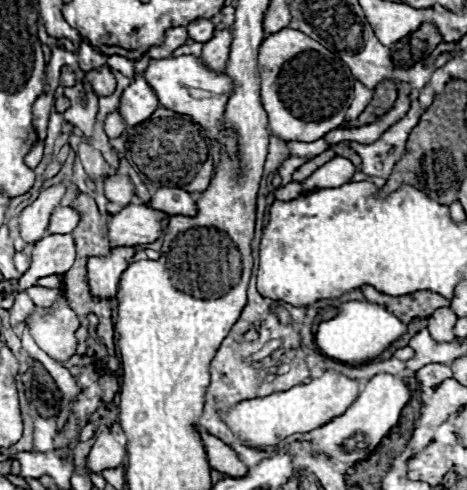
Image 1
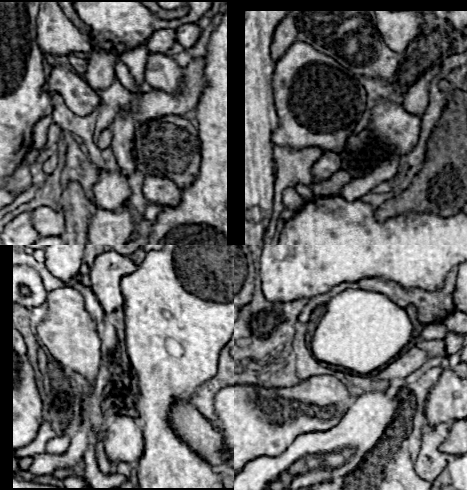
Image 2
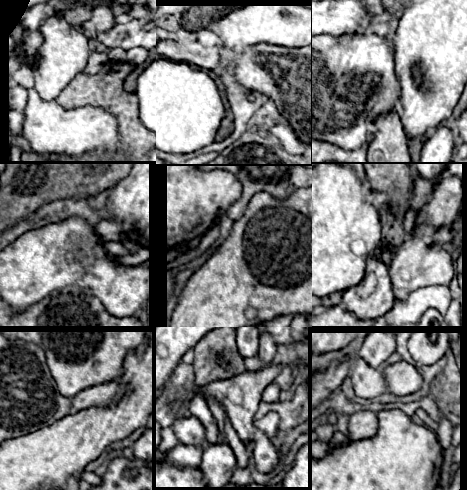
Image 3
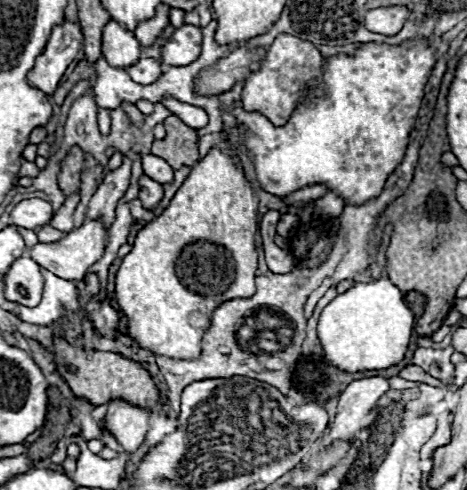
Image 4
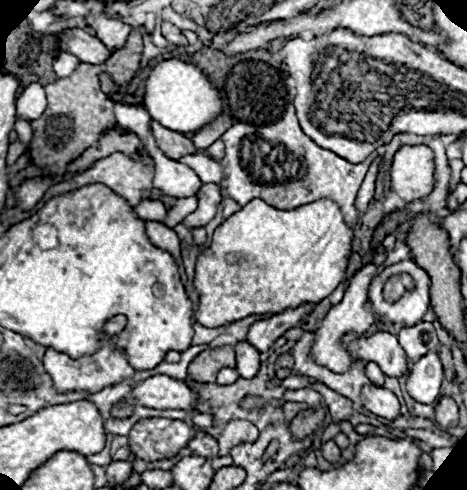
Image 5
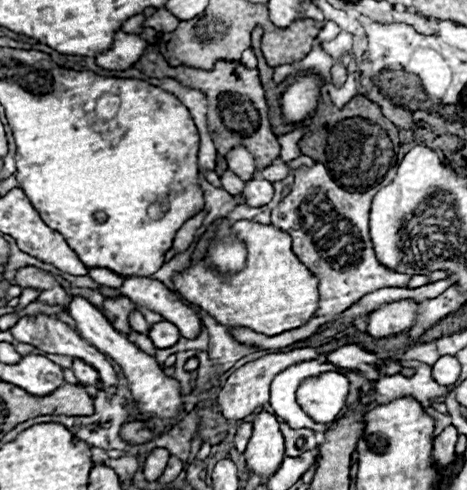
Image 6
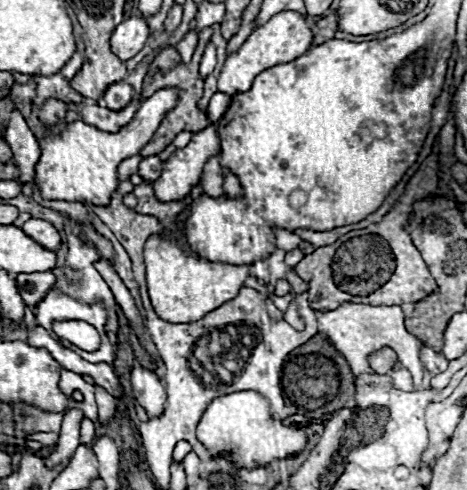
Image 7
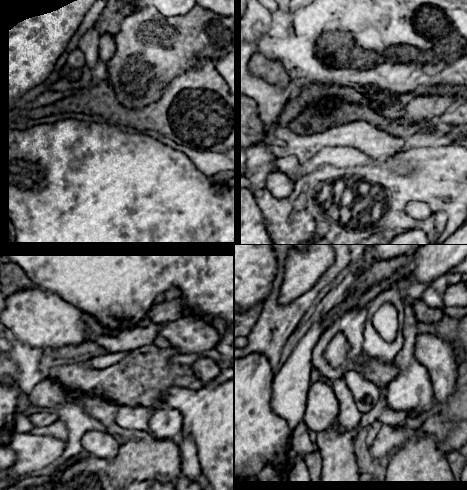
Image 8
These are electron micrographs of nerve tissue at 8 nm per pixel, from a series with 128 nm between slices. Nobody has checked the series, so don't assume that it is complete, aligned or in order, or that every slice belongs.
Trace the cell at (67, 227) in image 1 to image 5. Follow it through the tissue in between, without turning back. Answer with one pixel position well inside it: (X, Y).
(384, 402)

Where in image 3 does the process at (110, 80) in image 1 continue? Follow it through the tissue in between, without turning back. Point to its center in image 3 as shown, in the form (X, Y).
(218, 461)

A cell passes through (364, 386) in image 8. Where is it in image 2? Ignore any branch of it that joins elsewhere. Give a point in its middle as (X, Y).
(23, 285)

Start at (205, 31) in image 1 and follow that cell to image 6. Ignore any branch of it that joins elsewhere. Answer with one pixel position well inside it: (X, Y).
(55, 335)

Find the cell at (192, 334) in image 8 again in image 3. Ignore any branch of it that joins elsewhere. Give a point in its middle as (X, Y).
(267, 346)

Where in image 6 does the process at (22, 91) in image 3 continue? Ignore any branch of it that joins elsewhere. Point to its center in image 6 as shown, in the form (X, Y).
(182, 6)

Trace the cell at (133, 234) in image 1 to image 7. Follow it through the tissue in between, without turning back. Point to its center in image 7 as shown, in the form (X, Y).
(15, 253)

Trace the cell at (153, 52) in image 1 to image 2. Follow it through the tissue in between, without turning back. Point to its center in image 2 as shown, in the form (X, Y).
(161, 41)

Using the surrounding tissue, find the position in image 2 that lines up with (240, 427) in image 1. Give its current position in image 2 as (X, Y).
(239, 427)

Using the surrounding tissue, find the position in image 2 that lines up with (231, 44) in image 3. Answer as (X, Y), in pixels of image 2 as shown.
(352, 413)

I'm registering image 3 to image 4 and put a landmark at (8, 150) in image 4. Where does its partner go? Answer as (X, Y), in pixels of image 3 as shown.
(356, 458)

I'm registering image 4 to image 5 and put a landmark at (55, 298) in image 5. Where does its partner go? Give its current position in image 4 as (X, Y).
(341, 93)

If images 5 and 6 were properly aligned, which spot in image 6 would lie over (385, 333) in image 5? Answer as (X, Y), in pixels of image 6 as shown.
(278, 415)

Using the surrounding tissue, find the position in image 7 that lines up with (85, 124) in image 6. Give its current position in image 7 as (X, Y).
(370, 111)

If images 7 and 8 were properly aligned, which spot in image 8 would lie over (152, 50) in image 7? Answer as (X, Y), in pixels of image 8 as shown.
(98, 418)

